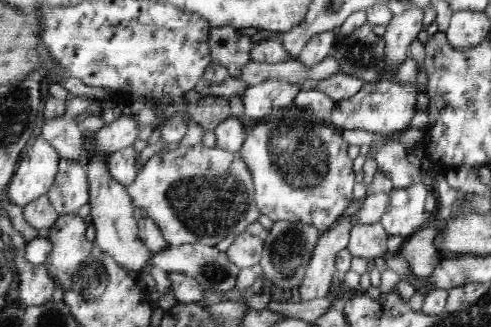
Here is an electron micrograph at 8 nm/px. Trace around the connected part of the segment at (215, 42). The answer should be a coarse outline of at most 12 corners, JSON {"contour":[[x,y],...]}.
{"contour":[[210,28],[212,61],[236,76],[249,63],[251,37]]}

